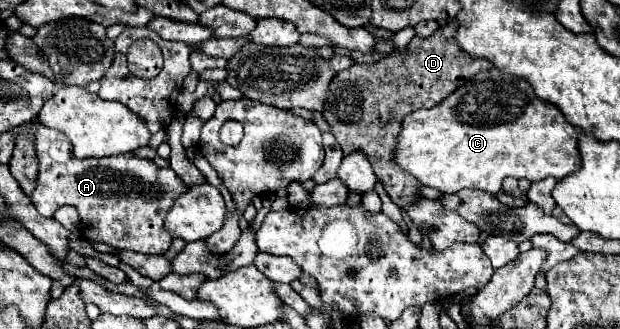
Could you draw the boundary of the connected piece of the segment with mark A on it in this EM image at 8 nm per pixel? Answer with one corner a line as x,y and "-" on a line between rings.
25,124
35,128
35,144
37,144
37,158
39,162
36,188
30,199
37,212
45,218
53,216
57,208
69,204
75,206
79,212
79,220
89,226
89,230
95,230
95,236
89,236
95,242
109,244
117,250
133,250
141,254
165,254
173,242
173,234
165,228
165,216
169,208
173,208
175,200
189,190
189,186
171,170
171,168
159,168
153,160
145,160
129,154
119,156
107,156
107,158
75,158
71,150
71,142
65,138
65,134
47,128
43,124

